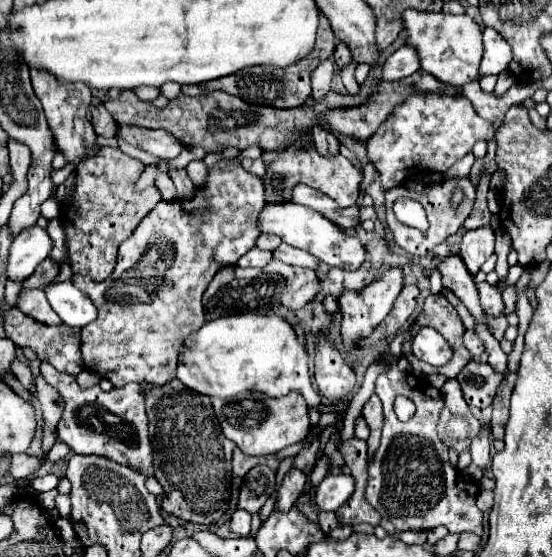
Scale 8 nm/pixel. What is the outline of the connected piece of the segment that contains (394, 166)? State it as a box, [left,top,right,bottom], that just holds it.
[367,96,495,190]

